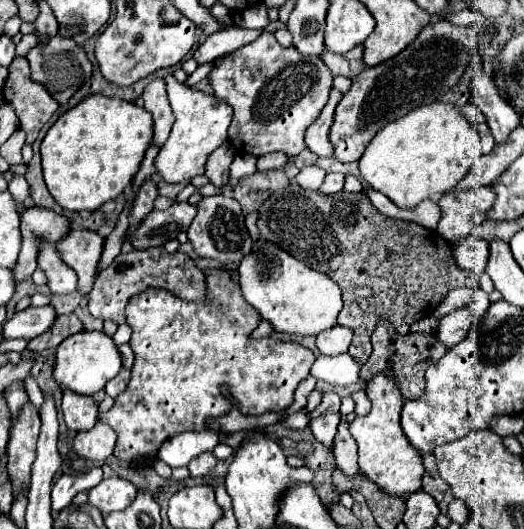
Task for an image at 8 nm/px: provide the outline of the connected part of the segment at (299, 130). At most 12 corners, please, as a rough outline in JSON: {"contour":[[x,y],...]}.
{"contour":[[273,33],[217,59],[239,151],[297,155],[333,75]]}

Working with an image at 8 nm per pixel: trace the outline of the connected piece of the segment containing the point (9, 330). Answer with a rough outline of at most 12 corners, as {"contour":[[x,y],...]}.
{"contour":[[51,305],[17,311],[5,339],[33,339],[57,319]]}

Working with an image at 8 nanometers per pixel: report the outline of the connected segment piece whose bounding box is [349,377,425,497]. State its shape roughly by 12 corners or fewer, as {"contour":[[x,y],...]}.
{"contour":[[373,377],[371,413],[349,425],[359,469],[383,493],[421,489],[421,453],[399,425],[405,403]]}

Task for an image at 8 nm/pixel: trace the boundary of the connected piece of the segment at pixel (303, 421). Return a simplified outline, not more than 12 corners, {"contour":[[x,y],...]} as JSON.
{"contour":[[309,411],[287,417],[283,423],[291,429],[305,429],[309,425]]}

